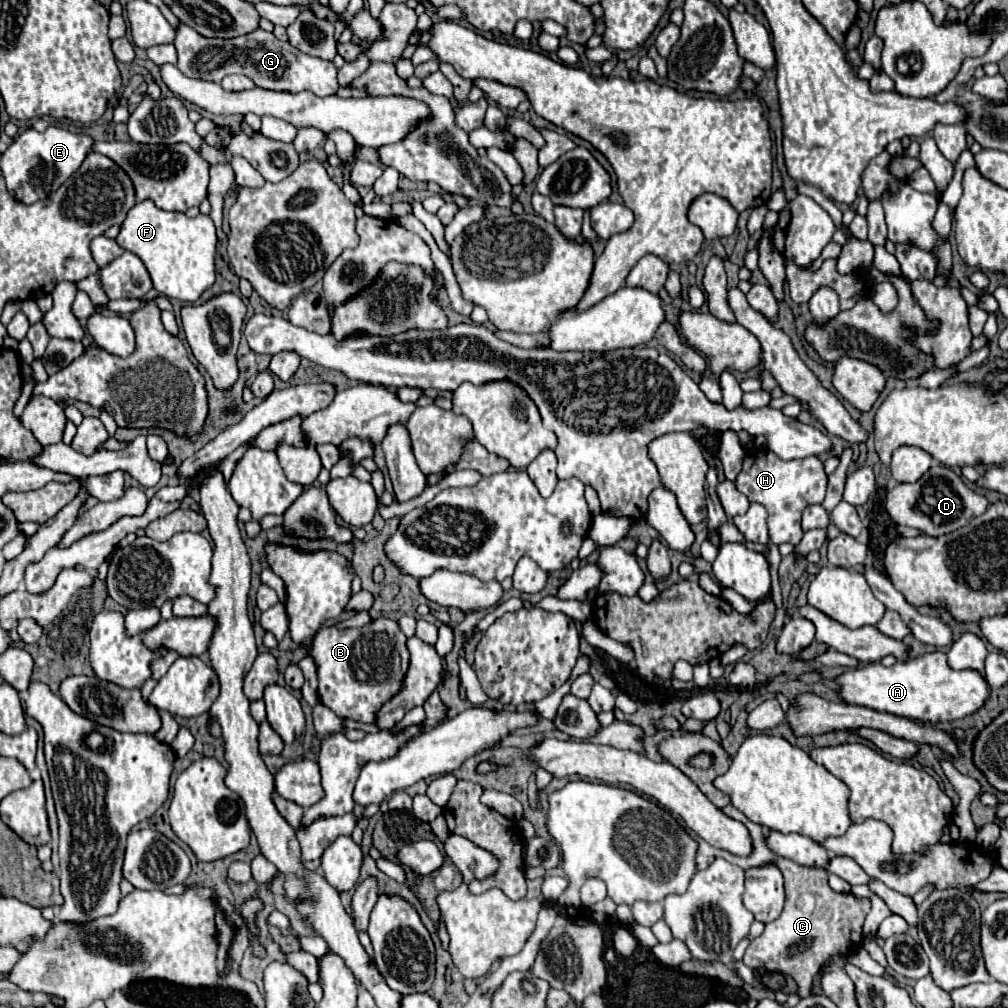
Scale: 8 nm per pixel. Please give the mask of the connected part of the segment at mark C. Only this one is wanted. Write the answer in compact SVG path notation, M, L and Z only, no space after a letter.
M778 857L776 867L784 875L786 905L782 915L764 927L764 933L750 941L742 963L750 969L768 969L790 975L800 991L800 997L810 995L812 979L828 957L836 953L850 955L862 945L862 923L870 911L868 899L858 899L852 893L836 893L828 885L828 873L816 867L802 867L790 859Z

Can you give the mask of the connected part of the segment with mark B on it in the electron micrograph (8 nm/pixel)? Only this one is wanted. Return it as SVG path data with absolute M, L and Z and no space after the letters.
M386 617L358 629L324 627L318 631L312 657L318 669L318 691L322 705L330 707L344 719L360 723L376 723L376 715L384 703L400 693L410 663L406 635L398 623Z

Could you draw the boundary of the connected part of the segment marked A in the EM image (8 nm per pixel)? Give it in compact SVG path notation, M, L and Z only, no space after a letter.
M940 651L926 653L908 661L896 661L892 667L884 667L882 663L868 663L860 669L840 673L836 677L836 683L838 697L846 703L870 707L922 723L944 723L972 715L984 705L990 693L980 673L972 673L970 669L950 669L946 663L946 655Z

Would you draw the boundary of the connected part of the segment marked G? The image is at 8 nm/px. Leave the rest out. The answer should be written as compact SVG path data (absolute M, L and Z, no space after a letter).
M180 25L174 45L178 51L178 69L188 77L220 83L226 75L240 73L250 77L256 83L256 87L262 87L268 91L288 91L288 93L312 91L318 97L336 95L340 87L336 79L338 69L334 67L332 61L324 61L324 59L300 53L290 43L278 41L274 33L268 33L262 29L236 39L206 39L206 37L200 37L194 29Z

